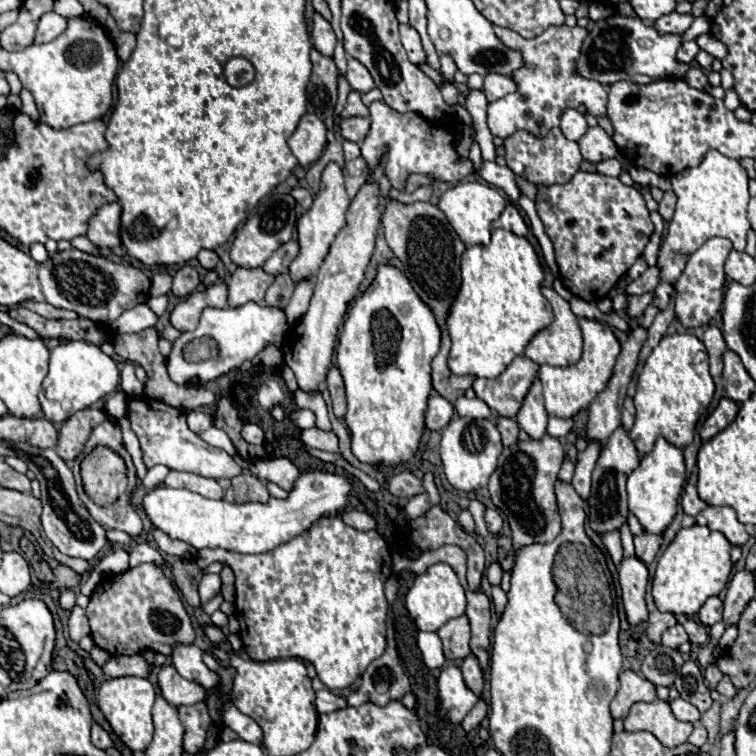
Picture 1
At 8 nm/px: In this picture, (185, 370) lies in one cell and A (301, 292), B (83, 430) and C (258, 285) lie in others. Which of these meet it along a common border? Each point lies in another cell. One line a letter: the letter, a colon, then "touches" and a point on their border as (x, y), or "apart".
A: touches (286, 318)
B: apart
C: touches (245, 303)

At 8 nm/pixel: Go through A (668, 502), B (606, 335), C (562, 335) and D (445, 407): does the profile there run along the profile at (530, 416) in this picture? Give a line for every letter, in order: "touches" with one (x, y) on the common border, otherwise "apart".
A: apart
B: touches (542, 395)
C: apart
D: apart

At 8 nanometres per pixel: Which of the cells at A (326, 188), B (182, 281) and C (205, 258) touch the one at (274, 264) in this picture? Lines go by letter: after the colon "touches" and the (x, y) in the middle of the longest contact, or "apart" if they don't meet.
A: touches (296, 255)
B: apart
C: apart

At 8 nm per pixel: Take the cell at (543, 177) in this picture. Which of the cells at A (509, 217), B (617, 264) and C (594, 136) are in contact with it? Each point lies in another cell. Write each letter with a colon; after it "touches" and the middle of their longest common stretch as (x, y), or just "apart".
A: apart
B: touches (558, 183)
C: touches (579, 149)

